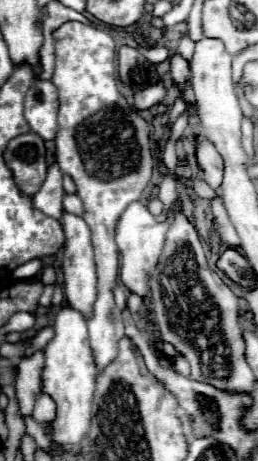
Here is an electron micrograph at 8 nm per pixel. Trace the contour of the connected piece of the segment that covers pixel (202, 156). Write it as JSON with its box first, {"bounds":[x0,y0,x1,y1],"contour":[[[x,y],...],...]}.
{"bounds":[195,137,223,185],"contour":[[[197,137],[197,145],[195,145],[195,155],[197,155],[197,163],[203,171],[213,171],[213,185],[221,185],[223,183],[223,157],[217,153],[215,145],[203,137]]]}

